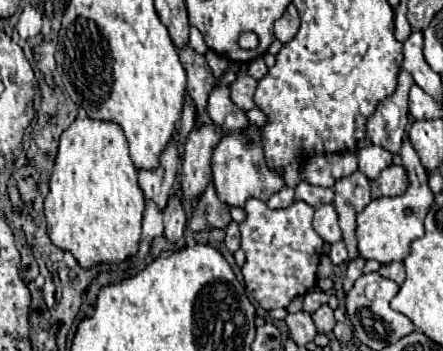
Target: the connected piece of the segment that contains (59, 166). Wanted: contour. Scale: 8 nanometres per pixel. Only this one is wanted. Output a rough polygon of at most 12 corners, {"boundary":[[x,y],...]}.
{"boundary":[[76,118],[44,200],[84,270],[134,258],[146,208],[114,122]]}

